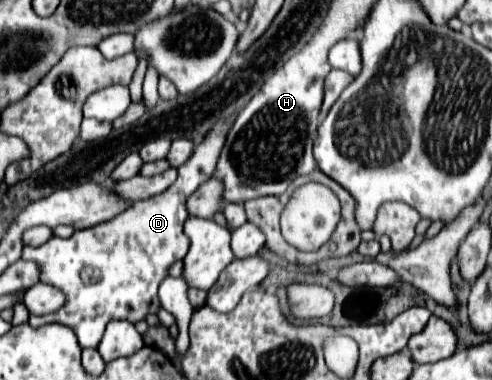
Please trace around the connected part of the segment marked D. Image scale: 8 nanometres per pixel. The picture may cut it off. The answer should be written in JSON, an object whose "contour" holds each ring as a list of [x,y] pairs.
{"contour":[[[236,113],[210,127],[202,141],[194,145],[190,159],[178,167],[176,183],[164,193],[154,195],[152,199],[136,201],[134,207],[126,209],[122,215],[116,215],[106,223],[74,231],[68,239],[54,237],[40,247],[24,247],[22,259],[42,265],[40,281],[66,293],[66,305],[56,313],[43,316],[30,314],[28,323],[32,327],[62,323],[76,333],[80,347],[94,349],[98,347],[108,321],[126,319],[136,323],[142,321],[146,313],[156,313],[160,309],[158,285],[168,275],[168,267],[176,259],[184,259],[190,247],[182,231],[188,217],[186,199],[212,177],[234,119]]]}

